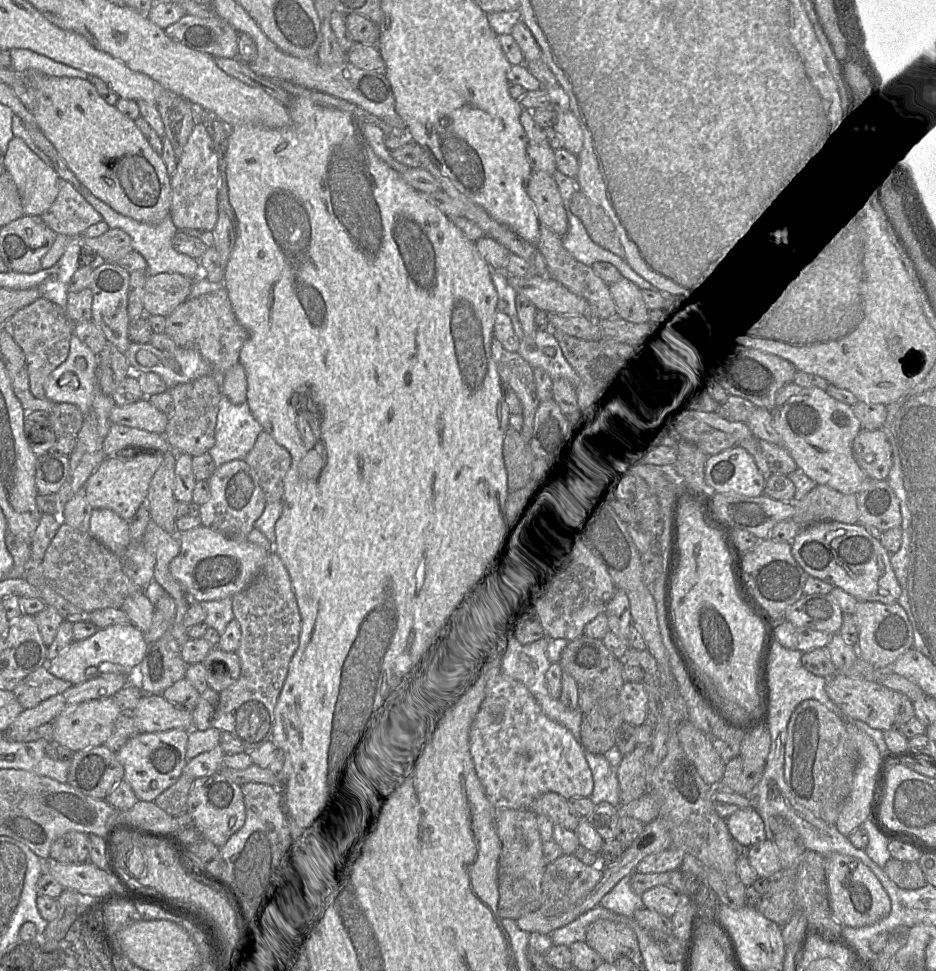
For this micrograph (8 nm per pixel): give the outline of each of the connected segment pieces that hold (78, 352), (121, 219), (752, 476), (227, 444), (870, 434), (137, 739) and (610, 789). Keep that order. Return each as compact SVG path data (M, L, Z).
M73 333L66 360L47 377L44 391L46 398L50 401L73 404L84 416L88 412L94 412L97 418L98 433L101 438L105 438L112 425L109 414L116 403L111 396L102 393L97 377L97 365L98 356Z
M83 185L80 187L79 193L101 214L103 221L105 221L110 228L120 228L131 237L133 251L140 253L147 262L145 270L146 276L153 276L160 273L177 273L194 280L189 299L198 298L201 295L225 288L223 282L212 283L202 277L201 265L198 260L182 254L173 248L172 239L178 229L174 226L170 215L158 223L141 222L115 211L105 202L94 196Z
M741 446L709 455L704 479L712 493L736 493L746 497L764 494L765 476L753 457Z
M222 395L215 428L215 444L207 452L219 467L232 460L245 460L258 435L264 431L247 402L232 404Z
M861 428L852 444L853 456L867 477L885 480L892 467L892 449L885 431Z
M171 729L154 733L138 733L116 753L118 761L124 768L123 780L130 785L139 801L154 801L177 782L188 762L185 756L188 731Z
M585 751L585 758L592 772L594 788L590 799L597 805L600 802L609 802L619 806L619 782L617 778L617 767L612 766L606 757Z

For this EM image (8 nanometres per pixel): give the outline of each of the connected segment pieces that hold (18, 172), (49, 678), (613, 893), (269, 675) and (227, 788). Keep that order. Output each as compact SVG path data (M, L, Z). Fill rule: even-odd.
M14 136L9 141L4 155L4 168L17 186L25 215L40 216L52 205L58 194L58 175L51 165L30 150L23 139Z
M42 666L27 675L13 690L18 702L25 709L31 709L57 694L63 693L72 684L52 675Z
M631 874L623 877L607 894L600 905L626 917L633 917L637 910L644 908L642 898L631 888Z
M269 552L262 569L251 583L232 597L234 618L241 629L240 644L236 651L241 672L238 680L219 693L219 702L212 720L212 727L230 733L244 747L245 753L271 741L274 728L274 709L287 677L289 663L299 645L301 616L296 602L290 576L275 552Z
M218 772L194 779L188 794L187 813L202 837L220 848L245 823L246 809L241 786Z

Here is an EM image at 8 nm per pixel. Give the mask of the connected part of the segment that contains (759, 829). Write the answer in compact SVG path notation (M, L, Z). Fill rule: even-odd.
M754 806L740 809L725 819L731 836L741 848L765 841L764 821Z

